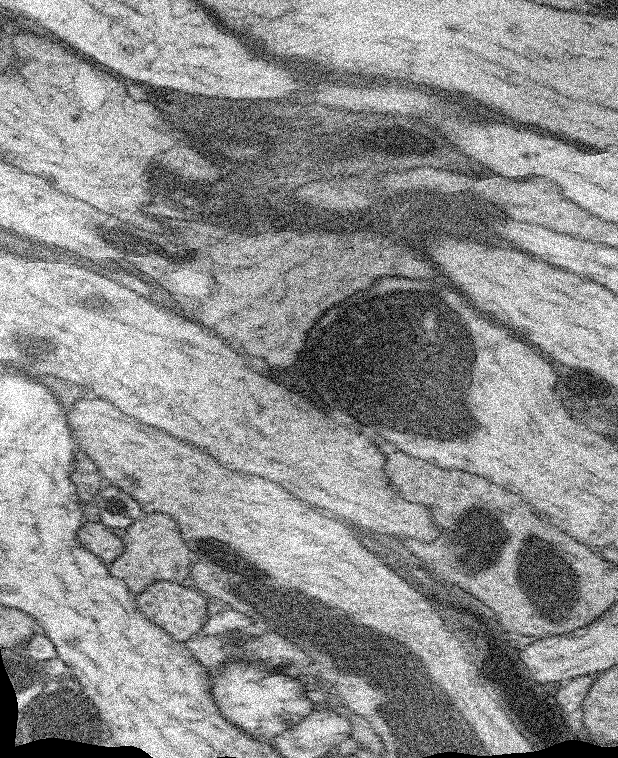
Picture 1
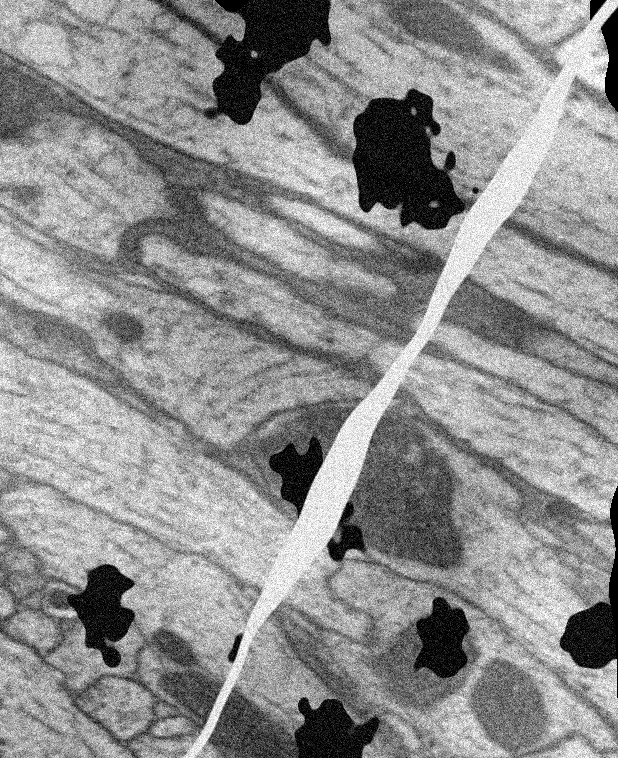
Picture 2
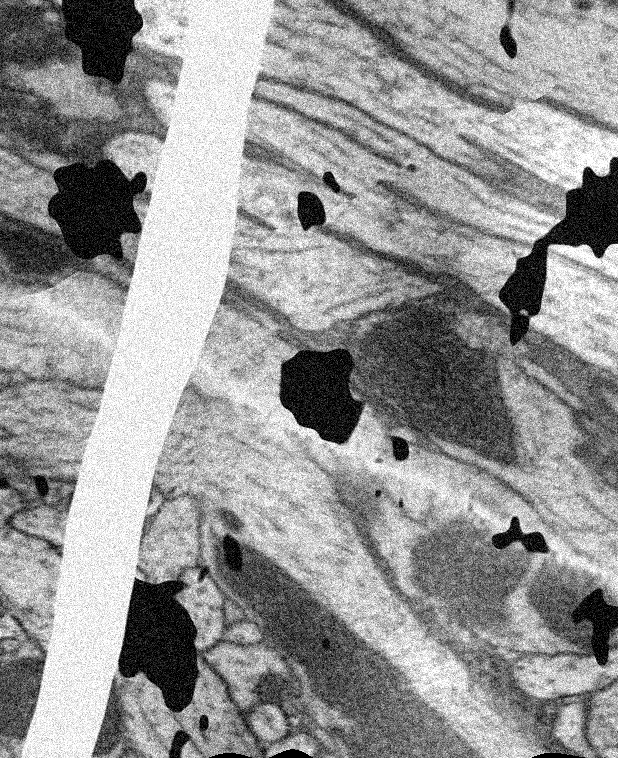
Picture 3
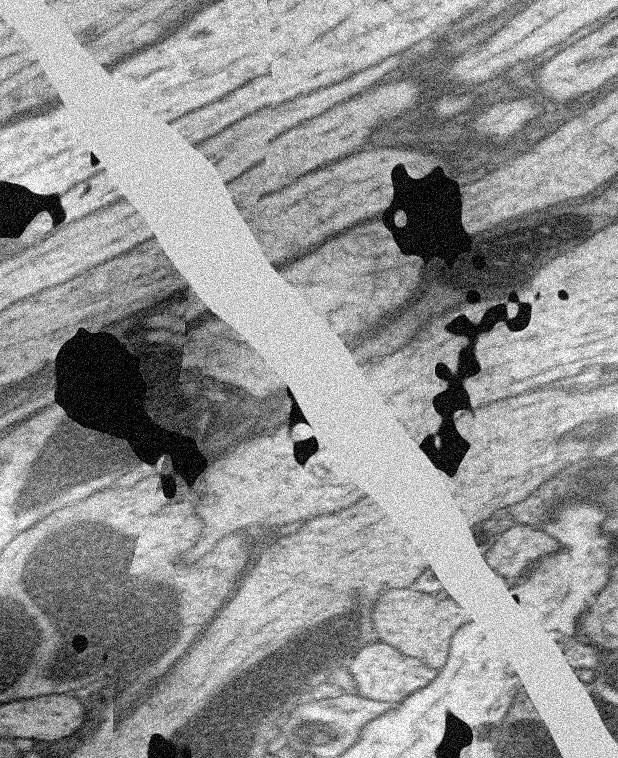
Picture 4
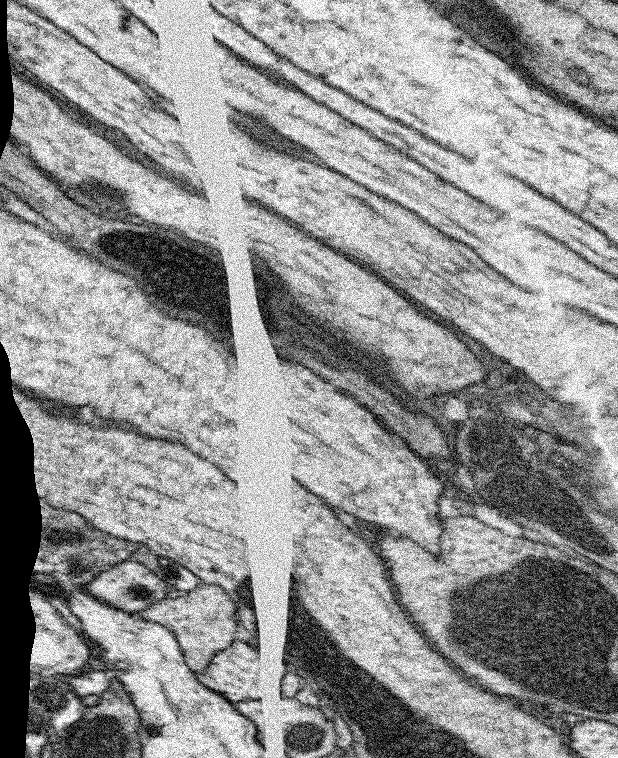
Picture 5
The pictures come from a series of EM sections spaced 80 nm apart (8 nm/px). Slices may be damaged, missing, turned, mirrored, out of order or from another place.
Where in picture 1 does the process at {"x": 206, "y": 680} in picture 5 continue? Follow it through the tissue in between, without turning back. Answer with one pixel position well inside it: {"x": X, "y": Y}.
{"x": 181, "y": 612}

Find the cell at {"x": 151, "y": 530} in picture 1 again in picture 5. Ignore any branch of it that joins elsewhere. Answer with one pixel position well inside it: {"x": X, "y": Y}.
{"x": 205, "y": 621}

